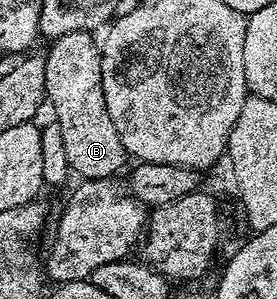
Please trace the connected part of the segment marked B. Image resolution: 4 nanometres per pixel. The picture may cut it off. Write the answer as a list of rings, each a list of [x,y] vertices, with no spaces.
[[[92,31],[69,32],[66,36],[54,39],[49,54],[45,56],[45,90],[49,106],[55,112],[55,122],[63,135],[63,148],[66,149],[70,169],[82,179],[103,179],[117,176],[129,161],[129,155],[118,129],[106,106],[104,82],[102,80],[102,54],[96,35]]]

